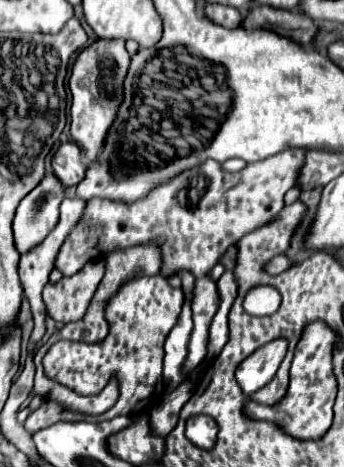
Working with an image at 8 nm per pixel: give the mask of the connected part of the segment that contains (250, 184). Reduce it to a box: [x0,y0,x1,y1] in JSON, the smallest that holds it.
[56,149,306,375]

